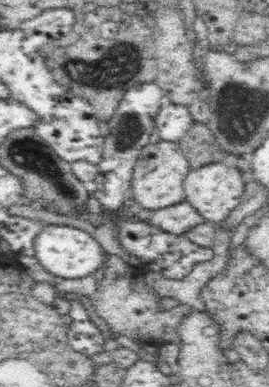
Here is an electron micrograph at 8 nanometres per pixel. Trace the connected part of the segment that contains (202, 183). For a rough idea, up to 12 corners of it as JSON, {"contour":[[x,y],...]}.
{"contour":[[208,164],[189,172],[185,198],[218,224],[242,201],[248,175]]}

